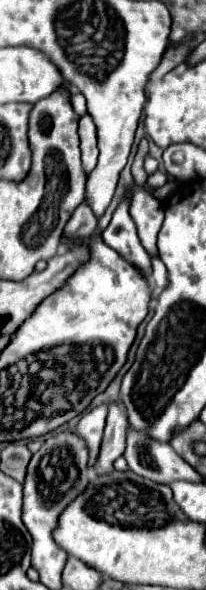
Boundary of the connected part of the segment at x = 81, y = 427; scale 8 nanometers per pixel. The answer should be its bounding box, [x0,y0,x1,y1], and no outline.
[74,404,108,470]

